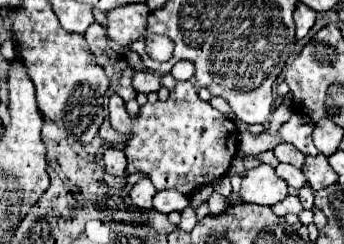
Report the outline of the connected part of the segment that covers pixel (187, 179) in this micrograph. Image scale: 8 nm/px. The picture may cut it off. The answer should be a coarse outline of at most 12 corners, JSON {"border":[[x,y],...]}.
{"border":[[191,82],[135,120],[111,94],[109,120],[131,134],[127,174],[157,192],[225,176],[237,126]]}

